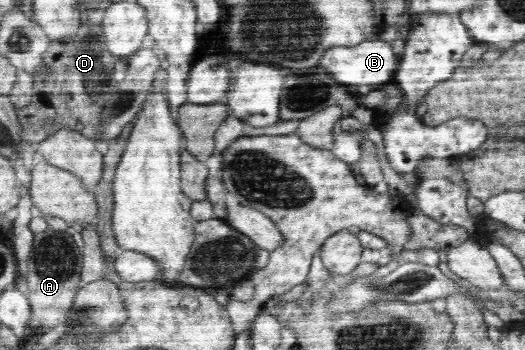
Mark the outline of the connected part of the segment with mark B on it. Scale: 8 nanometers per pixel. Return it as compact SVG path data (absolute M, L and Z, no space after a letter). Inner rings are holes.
M380 37L364 41L354 47L330 47L322 55L319 59L320 67L326 71L326 74L332 75L338 83L346 83L346 85L364 85L366 83L372 87L376 85L376 89L380 88L380 85L391 82L390 79L394 77L396 67L399 66L398 59L400 59L400 55L392 49L392 43L382 41Z

